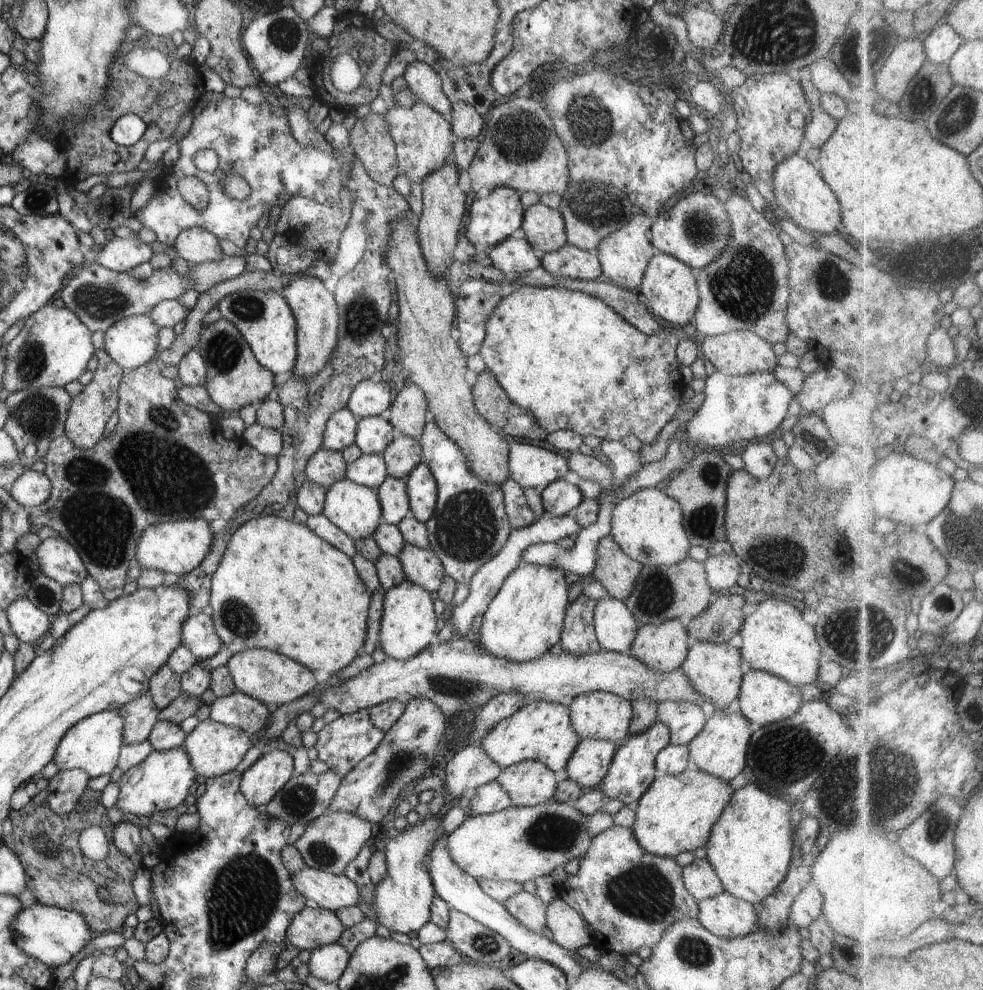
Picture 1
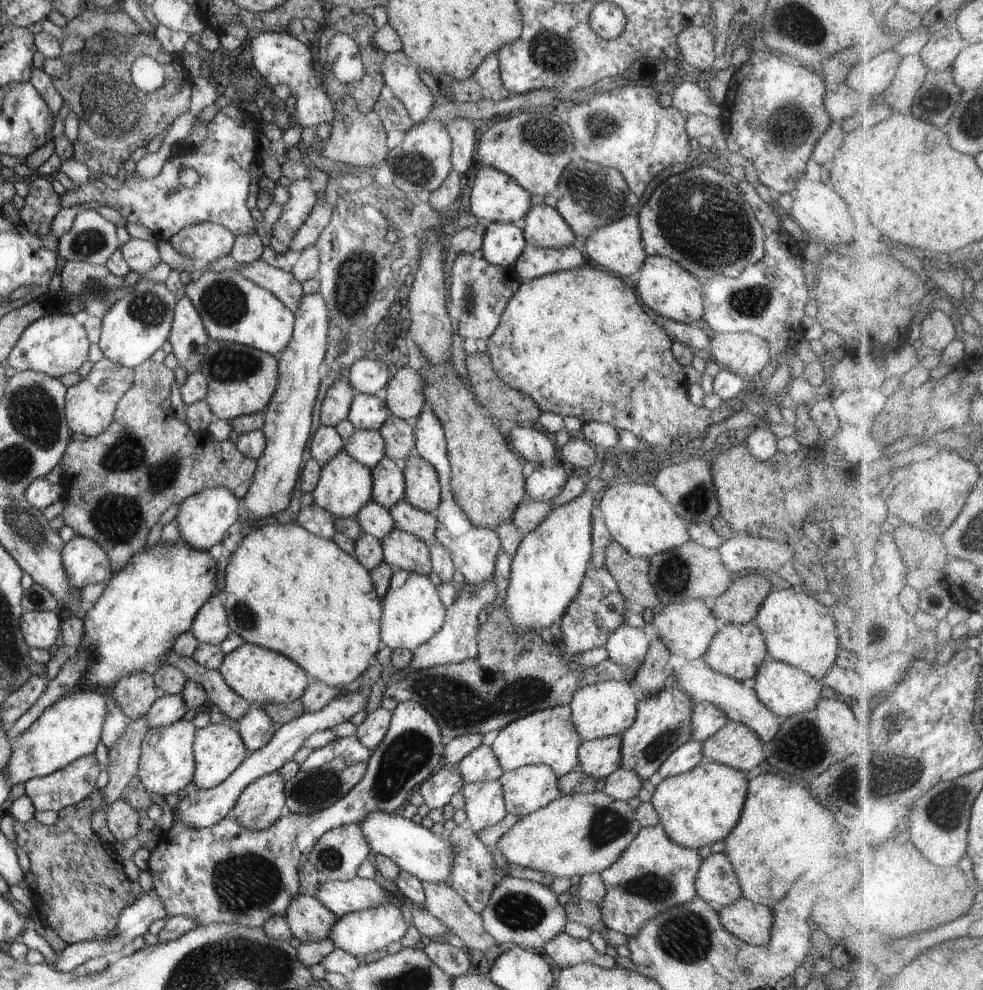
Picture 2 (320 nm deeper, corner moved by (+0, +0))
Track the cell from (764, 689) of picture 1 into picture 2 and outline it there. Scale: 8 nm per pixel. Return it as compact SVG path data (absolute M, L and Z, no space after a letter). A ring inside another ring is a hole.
M766 658L759 666L758 672L750 684L753 686L758 698L762 701L762 704L769 711L780 716L780 718L788 718L788 716L811 711L816 708L818 701L822 698L823 684L818 679L795 666L772 658Z

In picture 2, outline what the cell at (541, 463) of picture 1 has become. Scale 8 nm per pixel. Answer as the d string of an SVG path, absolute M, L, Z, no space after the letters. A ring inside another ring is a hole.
M517 425L508 435L512 448L527 462L535 462L537 466L541 466L546 460L555 457L557 447L542 430L536 430L533 426Z

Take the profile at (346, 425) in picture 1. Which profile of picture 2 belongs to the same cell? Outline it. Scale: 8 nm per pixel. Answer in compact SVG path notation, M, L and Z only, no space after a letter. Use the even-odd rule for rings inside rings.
M338 379L326 391L320 408L322 425L336 426L348 418L350 405L354 396L359 393L346 379Z

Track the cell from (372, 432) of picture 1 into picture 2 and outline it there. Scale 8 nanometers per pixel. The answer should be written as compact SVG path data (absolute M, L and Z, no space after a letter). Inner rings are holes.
M358 393L352 399L348 418L355 429L379 430L391 415L386 403L377 395Z

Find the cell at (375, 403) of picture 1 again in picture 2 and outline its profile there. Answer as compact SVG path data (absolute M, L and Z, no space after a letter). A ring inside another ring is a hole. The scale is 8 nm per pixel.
M361 358L350 367L348 381L360 393L375 395L390 380L388 366L379 359Z

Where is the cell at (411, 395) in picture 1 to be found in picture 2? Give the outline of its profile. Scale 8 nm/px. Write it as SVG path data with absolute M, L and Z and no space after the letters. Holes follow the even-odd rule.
M405 365L398 369L386 387L386 406L394 416L416 418L426 404L423 376Z

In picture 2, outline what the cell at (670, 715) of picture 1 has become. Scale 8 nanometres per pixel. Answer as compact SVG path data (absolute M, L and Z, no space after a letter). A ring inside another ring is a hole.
M704 701L694 705L691 719L693 732L691 738L703 742L718 732L729 721L729 716L715 704Z

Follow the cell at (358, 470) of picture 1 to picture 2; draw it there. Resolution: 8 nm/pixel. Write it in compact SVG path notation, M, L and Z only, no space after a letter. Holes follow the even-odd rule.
M355 429L343 448L353 459L359 460L369 469L385 456L385 440L379 430Z

